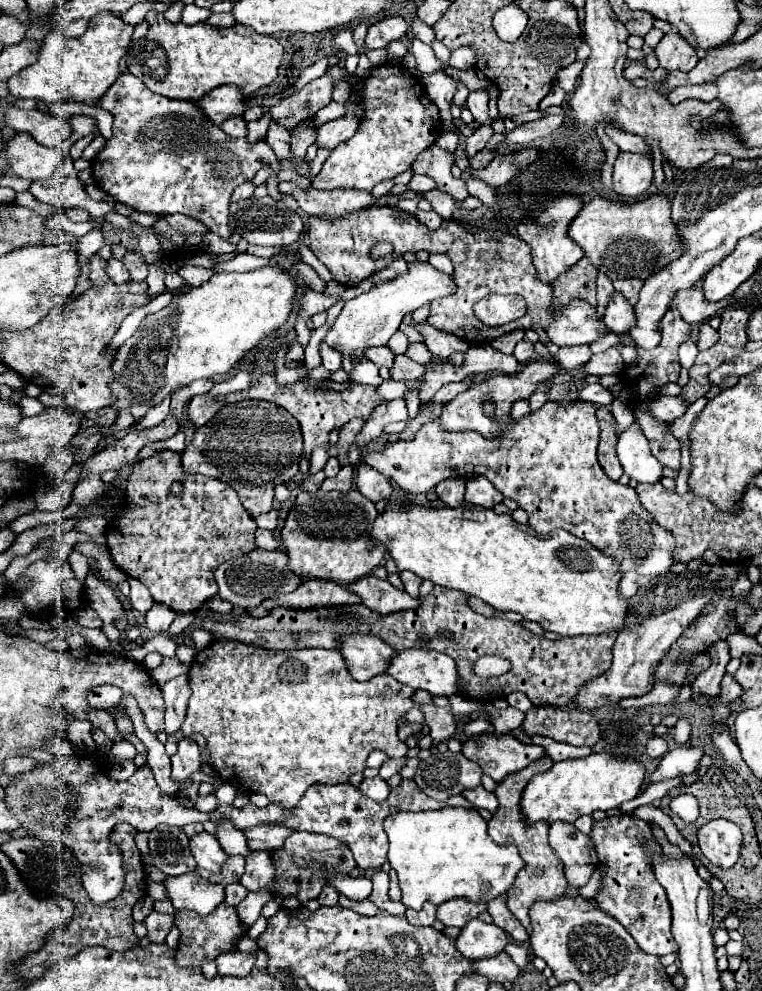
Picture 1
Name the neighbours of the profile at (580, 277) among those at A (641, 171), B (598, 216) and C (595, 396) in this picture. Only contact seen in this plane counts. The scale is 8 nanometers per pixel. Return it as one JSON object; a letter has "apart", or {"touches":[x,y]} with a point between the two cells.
{"A":"apart","B":{"touches":[591,263]},"C":"apart"}

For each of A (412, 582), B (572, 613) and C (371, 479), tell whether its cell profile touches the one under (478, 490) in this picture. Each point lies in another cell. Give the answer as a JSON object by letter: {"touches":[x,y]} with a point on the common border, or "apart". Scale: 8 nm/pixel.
{"A":"apart","B":{"touches":[482,506]},"C":"apart"}

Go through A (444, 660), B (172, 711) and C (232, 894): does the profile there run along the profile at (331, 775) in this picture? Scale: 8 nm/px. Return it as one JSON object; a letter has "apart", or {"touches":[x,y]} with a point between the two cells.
{"A":{"touches":[398,681]},"B":{"touches":[187,702]},"C":"apart"}

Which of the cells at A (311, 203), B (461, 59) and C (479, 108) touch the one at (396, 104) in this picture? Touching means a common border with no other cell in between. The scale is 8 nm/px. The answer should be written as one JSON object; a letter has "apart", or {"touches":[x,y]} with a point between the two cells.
{"A":{"touches":[339,188]},"B":"apart","C":"apart"}

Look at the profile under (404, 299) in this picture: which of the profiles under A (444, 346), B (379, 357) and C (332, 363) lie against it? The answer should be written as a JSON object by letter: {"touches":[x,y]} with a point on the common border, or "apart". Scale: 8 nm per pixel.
{"A":{"touches":[403,318]},"B":{"touches":[372,347]},"C":{"touches":[331,346]}}

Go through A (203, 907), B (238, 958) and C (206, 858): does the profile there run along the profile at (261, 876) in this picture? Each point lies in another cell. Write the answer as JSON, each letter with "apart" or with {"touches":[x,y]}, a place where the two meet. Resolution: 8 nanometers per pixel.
{"A":"apart","B":"apart","C":"apart"}

